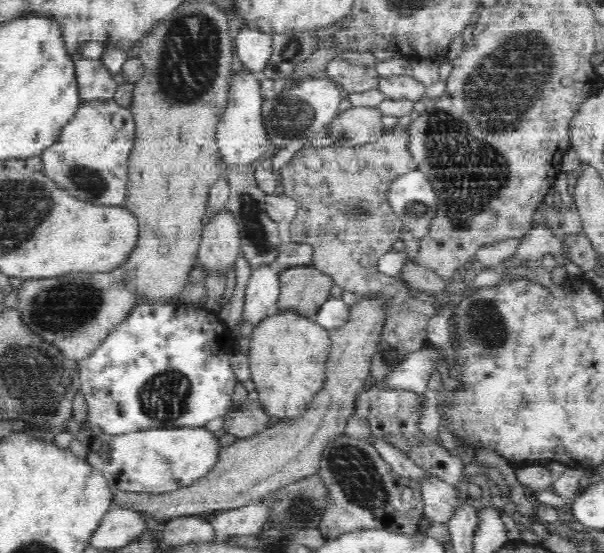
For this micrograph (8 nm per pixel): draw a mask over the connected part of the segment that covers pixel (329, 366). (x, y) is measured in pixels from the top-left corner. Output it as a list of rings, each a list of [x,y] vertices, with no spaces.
[[[377,295],[358,298],[350,308],[346,323],[329,330],[332,343],[325,367],[325,381],[300,417],[273,421],[264,431],[226,446],[220,451],[218,462],[211,471],[190,486],[162,494],[116,490],[113,492],[112,506],[134,510],[144,517],[166,523],[174,517],[245,507],[262,501],[270,491],[274,493],[279,488],[317,473],[321,465],[321,452],[330,441],[336,441],[345,433],[348,419],[355,413],[356,397],[369,383],[371,361],[384,327],[384,313],[383,303]]]

